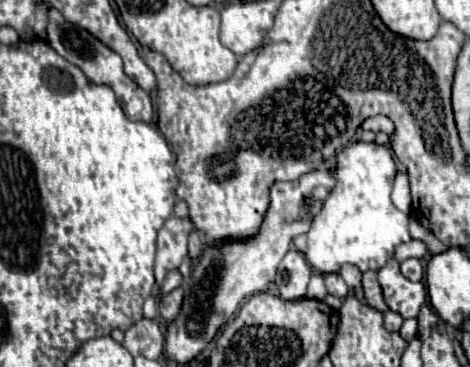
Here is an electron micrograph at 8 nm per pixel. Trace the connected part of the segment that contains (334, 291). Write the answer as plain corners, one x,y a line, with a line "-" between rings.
324,274
324,282
326,282
326,288
328,288
328,294
332,296
338,296
338,298
344,298
348,288
342,280
340,274

